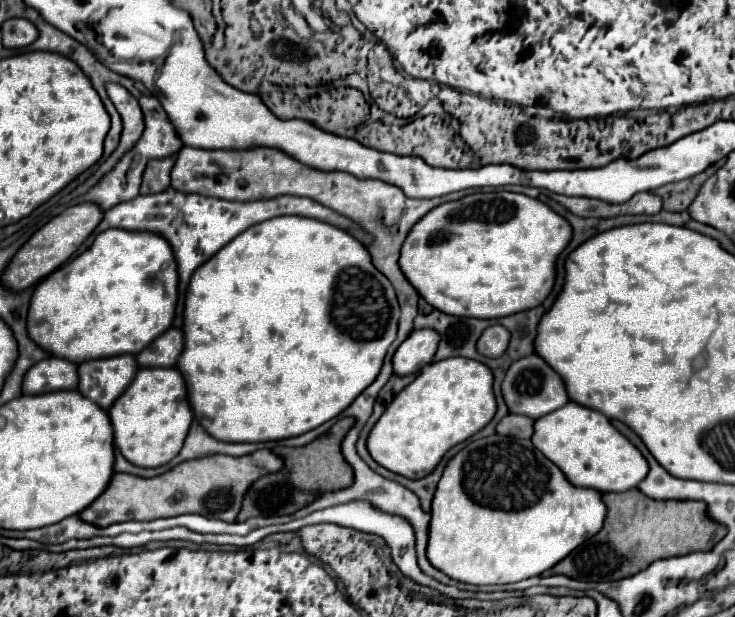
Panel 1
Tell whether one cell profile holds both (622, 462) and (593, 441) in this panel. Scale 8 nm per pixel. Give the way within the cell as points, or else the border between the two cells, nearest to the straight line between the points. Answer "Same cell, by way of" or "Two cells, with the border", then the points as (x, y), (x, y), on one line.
Same cell, by way of (604, 457)

